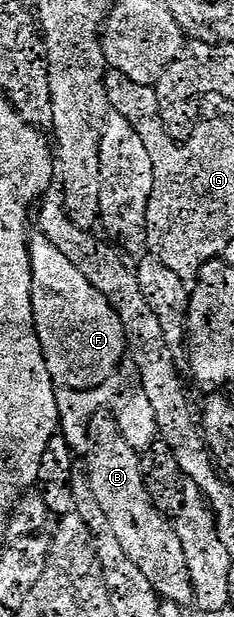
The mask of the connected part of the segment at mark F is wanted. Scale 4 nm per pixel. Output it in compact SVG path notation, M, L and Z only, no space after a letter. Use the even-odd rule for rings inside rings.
M34 245L30 248L32 313L36 333L42 331L40 345L46 343L46 323L42 323L42 315L54 315L54 331L58 331L58 315L62 315L62 319L78 319L78 311L82 311L82 327L78 327L78 355L74 355L74 363L54 363L54 351L46 347L44 361L48 365L48 371L54 371L54 367L74 367L74 375L78 375L78 379L62 379L62 375L54 371L54 386L59 388L62 383L70 383L70 389L74 391L74 383L104 385L104 381L114 375L127 354L124 325L120 325L116 309L108 305L108 297L104 297L100 289L93 287L88 277L84 277L80 269L76 269L76 265L72 265L72 261L68 261L68 257L60 253L60 249L49 245L41 246ZM42 303L46 303L46 311L42 311Z

